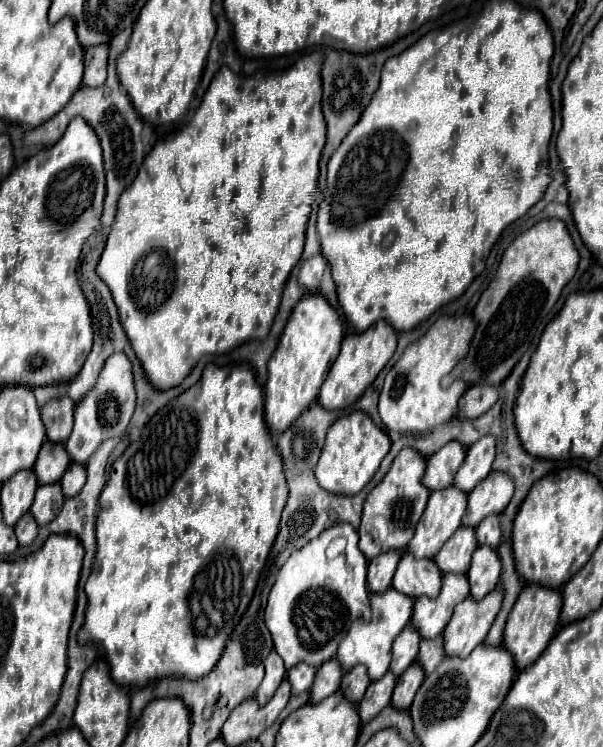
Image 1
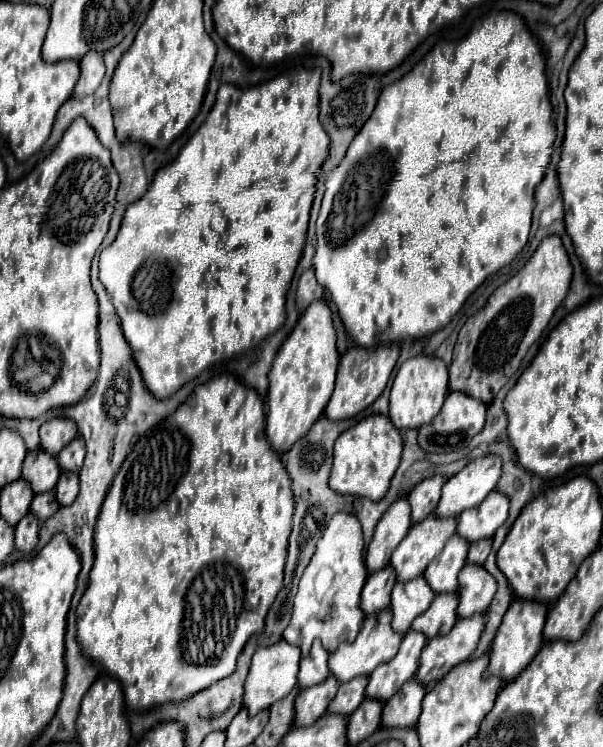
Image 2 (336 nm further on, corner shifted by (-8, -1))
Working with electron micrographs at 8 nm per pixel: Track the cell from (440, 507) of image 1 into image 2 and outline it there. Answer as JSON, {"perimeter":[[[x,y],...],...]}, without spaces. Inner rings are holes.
{"perimeter":[[[429,515],[419,525],[413,525],[391,557],[391,567],[395,569],[397,581],[407,581],[423,575],[429,561],[439,555],[455,529],[455,517],[439,519],[435,515]]]}

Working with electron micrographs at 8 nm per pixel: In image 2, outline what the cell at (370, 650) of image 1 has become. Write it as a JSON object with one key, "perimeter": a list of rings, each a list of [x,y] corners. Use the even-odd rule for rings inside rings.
{"perimeter":[[[389,609],[379,611],[375,615],[369,615],[369,617],[365,617],[363,629],[359,631],[357,639],[353,643],[339,645],[339,649],[329,655],[329,669],[339,683],[351,681],[357,675],[369,675],[377,665],[387,663],[395,657],[395,653],[399,651],[401,639],[403,639],[403,635],[395,633],[391,627],[391,611]]]}

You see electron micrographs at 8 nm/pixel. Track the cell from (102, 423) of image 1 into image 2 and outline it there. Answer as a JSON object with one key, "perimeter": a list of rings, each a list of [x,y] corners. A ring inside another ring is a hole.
{"perimeter":[[[77,437],[75,441],[71,441],[59,455],[57,455],[57,461],[59,461],[59,467],[63,471],[75,471],[79,473],[81,465],[83,465],[83,459],[85,459],[85,443],[81,437]]]}

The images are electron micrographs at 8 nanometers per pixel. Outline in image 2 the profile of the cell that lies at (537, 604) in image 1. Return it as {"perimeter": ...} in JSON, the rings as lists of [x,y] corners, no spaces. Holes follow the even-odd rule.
{"perimeter":[[[515,599],[511,603],[511,609],[507,609],[507,617],[503,617],[503,625],[499,625],[499,633],[495,633],[495,641],[491,643],[489,653],[489,665],[485,677],[499,677],[503,681],[513,681],[535,657],[543,643],[543,625],[547,617],[547,607],[539,601],[527,601],[527,599]]]}

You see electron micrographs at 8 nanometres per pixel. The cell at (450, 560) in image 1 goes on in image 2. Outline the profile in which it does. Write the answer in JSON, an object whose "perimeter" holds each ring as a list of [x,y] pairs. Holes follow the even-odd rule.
{"perimeter":[[[455,535],[447,545],[441,549],[439,557],[427,565],[423,577],[427,585],[433,589],[433,593],[455,593],[457,589],[457,575],[463,569],[467,561],[469,543],[463,541],[463,537]]]}

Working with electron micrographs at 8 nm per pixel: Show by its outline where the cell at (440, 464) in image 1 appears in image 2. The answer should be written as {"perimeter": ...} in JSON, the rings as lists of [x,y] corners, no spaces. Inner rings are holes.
{"perimeter":[[[441,475],[429,477],[425,481],[421,481],[413,491],[407,493],[407,501],[411,505],[411,523],[419,523],[425,517],[429,517],[433,513],[433,509],[439,503],[441,497],[441,487],[447,479]]]}

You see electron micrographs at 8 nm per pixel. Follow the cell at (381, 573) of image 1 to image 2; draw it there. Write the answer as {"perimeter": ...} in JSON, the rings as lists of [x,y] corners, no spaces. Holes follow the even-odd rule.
{"perimeter":[[[385,567],[377,573],[371,573],[367,577],[367,583],[361,591],[361,609],[365,615],[383,611],[389,607],[391,601],[391,589],[395,585],[395,571],[391,567]]]}

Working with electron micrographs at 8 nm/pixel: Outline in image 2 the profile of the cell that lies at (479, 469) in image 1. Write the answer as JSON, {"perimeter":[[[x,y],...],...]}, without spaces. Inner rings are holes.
{"perimeter":[[[483,455],[473,459],[457,475],[447,479],[443,495],[435,507],[437,517],[459,517],[461,511],[479,505],[497,485],[501,477],[501,457]]]}

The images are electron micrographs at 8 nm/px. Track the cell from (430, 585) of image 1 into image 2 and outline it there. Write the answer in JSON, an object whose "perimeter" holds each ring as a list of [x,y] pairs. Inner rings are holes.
{"perimeter":[[[415,577],[411,581],[401,581],[395,585],[391,595],[391,613],[393,613],[393,629],[397,633],[407,633],[415,617],[427,611],[435,593],[429,589],[423,577]]]}

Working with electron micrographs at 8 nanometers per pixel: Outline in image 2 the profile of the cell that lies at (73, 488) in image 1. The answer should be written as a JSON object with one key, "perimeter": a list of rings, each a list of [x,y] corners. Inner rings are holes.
{"perimeter":[[[63,471],[59,481],[57,481],[57,487],[55,487],[55,497],[61,505],[71,505],[71,501],[75,501],[79,493],[79,477],[77,473],[71,473],[71,471]]]}

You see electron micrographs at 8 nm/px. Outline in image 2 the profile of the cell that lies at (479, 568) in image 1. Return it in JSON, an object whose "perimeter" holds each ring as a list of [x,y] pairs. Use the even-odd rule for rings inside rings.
{"perimeter":[[[465,565],[459,573],[459,617],[471,617],[473,613],[485,613],[495,595],[495,579],[479,565]]]}

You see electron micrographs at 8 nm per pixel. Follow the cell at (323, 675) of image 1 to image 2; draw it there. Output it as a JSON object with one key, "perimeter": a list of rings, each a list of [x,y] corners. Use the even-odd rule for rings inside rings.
{"perimeter":[[[333,675],[315,687],[301,689],[295,699],[293,725],[307,727],[307,725],[315,723],[327,711],[327,705],[331,701],[331,697],[335,697],[335,693],[337,693],[337,679]]]}

